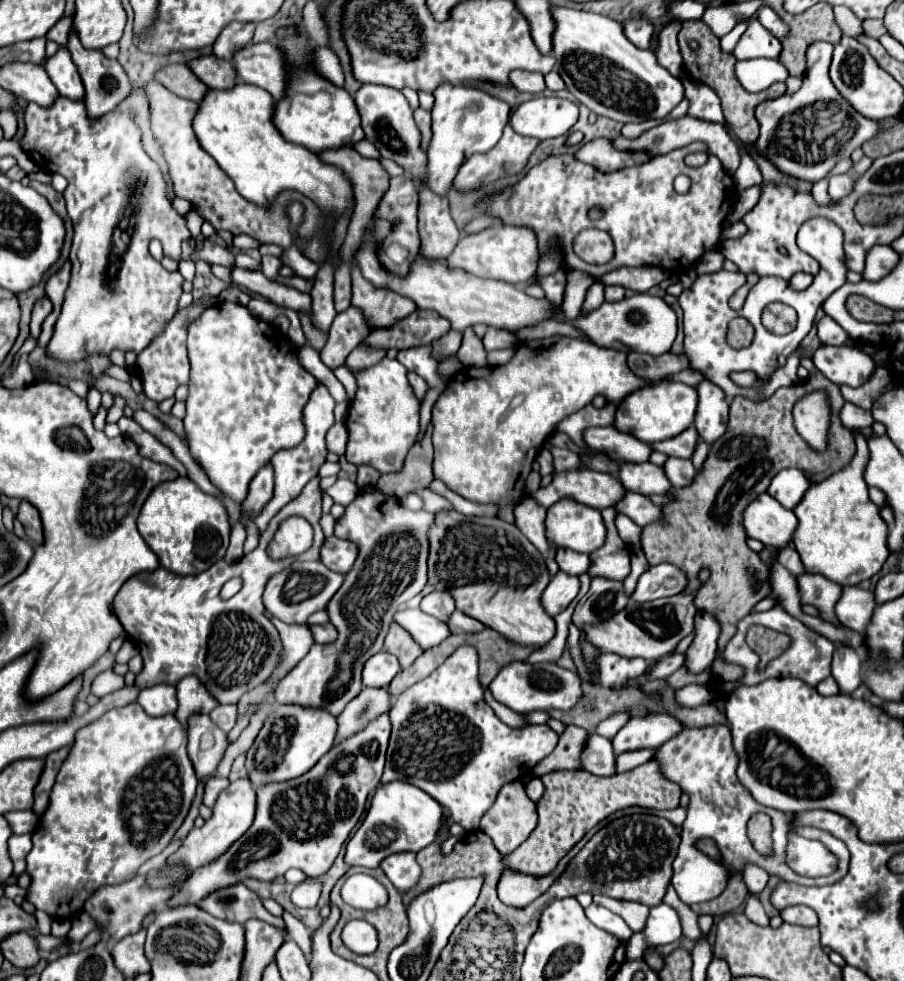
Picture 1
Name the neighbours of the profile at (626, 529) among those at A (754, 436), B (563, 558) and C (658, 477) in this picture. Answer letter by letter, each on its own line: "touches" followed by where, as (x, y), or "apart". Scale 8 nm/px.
A: touches (641, 538)
B: apart
C: apart

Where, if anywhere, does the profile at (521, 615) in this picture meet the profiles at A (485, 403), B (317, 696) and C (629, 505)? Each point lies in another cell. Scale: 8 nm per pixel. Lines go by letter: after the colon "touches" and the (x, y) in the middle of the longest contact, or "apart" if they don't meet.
A: touches (504, 520)
B: touches (429, 548)
C: apart

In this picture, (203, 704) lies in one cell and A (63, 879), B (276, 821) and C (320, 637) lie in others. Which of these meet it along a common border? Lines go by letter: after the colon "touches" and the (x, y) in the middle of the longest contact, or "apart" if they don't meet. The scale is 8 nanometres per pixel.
A: touches (179, 721)
B: apart
C: apart

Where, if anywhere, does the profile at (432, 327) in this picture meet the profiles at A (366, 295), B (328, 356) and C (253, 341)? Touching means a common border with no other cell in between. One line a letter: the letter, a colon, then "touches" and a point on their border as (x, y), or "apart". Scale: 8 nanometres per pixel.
A: touches (394, 324)
B: touches (365, 337)
C: apart

